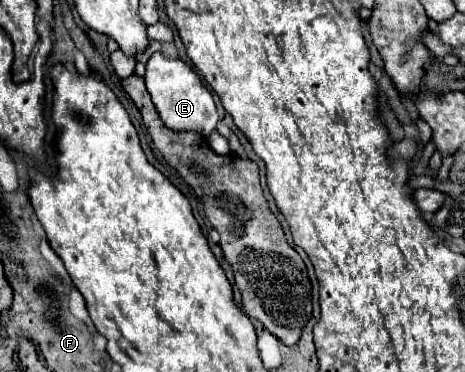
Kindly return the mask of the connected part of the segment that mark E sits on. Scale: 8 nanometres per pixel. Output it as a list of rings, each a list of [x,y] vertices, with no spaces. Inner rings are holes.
[[[154,53],[146,63],[146,87],[152,95],[152,103],[172,131],[192,131],[208,137],[218,123],[218,112],[210,91],[200,83],[200,77],[178,59],[164,59],[160,53]]]

